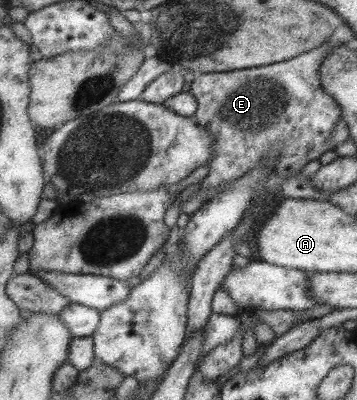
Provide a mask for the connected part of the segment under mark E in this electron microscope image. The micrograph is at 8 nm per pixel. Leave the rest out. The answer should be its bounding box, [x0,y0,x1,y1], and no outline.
[188,44,341,188]

